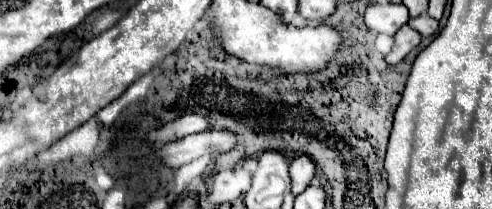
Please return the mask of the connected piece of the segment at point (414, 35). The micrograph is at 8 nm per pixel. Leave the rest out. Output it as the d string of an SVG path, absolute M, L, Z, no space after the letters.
M408 24L402 26L402 28L396 32L396 36L394 36L394 48L392 48L392 52L386 56L386 62L388 62L388 64L398 64L398 62L402 62L402 60L406 58L406 54L408 54L412 48L416 48L418 44L420 44L420 34L418 34L414 28L410 28Z

